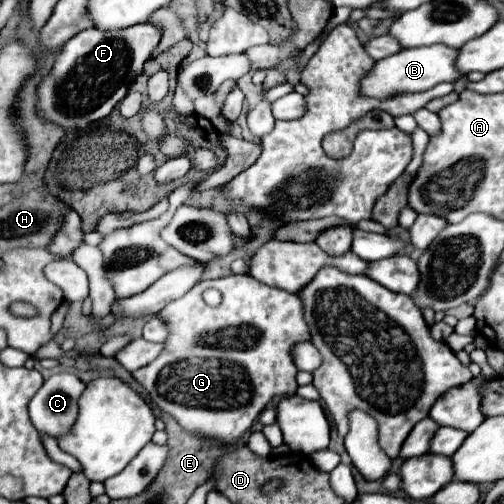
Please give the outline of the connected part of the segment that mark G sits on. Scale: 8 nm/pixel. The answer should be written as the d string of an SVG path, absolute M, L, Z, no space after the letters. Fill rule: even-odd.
M229 275L197 283L189 293L169 303L159 317L169 327L163 349L153 363L137 369L133 377L151 393L153 401L173 415L193 437L209 439L219 445L233 445L247 429L251 429L255 417L269 401L295 395L297 367L291 361L291 347L297 341L309 341L309 327L303 319L303 307L297 295L269 287L247 275ZM209 287L221 291L223 301L219 307L209 307L203 301L201 293Z

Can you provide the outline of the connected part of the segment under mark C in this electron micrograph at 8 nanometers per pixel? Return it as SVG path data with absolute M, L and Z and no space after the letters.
M57 373L51 375L43 387L35 393L35 397L29 403L29 417L33 427L37 429L37 433L41 435L49 435L51 439L61 439L63 435L67 435L73 429L73 423L77 421L79 415L79 397L85 391L85 383L73 375L73 373Z

